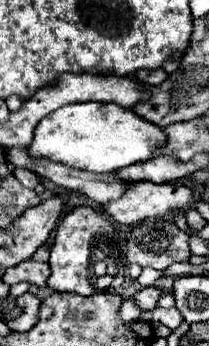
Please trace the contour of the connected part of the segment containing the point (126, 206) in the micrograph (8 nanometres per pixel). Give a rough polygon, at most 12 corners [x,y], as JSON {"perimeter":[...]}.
{"perimeter":[[127,185],[103,209],[119,223],[163,217],[191,205],[191,189]]}

